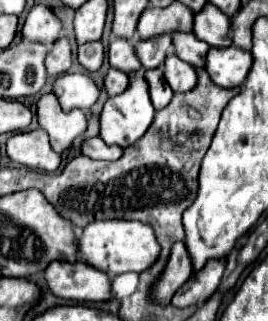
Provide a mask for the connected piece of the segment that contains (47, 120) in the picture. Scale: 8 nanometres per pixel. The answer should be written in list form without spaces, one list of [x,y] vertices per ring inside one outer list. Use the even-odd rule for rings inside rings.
[[[54,93],[40,97],[38,123],[50,135],[50,145],[56,153],[64,153],[88,127],[86,115],[80,109],[62,111]]]

